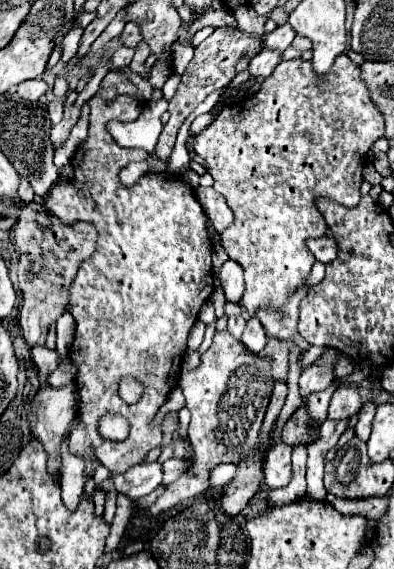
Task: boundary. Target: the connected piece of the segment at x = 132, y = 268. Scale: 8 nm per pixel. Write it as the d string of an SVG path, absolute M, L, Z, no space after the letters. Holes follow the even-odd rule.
M115 89L99 91L91 101L89 137L73 155L75 179L71 183L59 183L49 191L45 207L55 213L63 223L89 221L97 227L97 253L93 253L79 267L77 277L71 285L71 301L67 311L75 317L77 331L75 341L69 349L71 361L77 365L77 389L79 389L79 427L71 431L71 451L87 459L87 477L93 477L95 465L91 463L91 447L95 457L113 473L125 473L129 467L143 461L143 457L161 443L161 427L151 425L155 413L163 405L167 393L177 385L181 371L181 357L187 349L187 335L191 325L197 321L199 309L209 301L213 285L213 263L211 263L211 239L209 239L209 215L195 199L195 191L183 179L167 173L145 173L131 189L123 187L117 179L123 165L140 162L147 157L143 149L121 147L107 131L109 121L135 121L143 103L119 95ZM123 377L133 377L143 383L143 395L137 403L127 405L119 397L119 383ZM105 415L121 415L129 421L129 437L125 441L109 441L99 433L99 421Z

